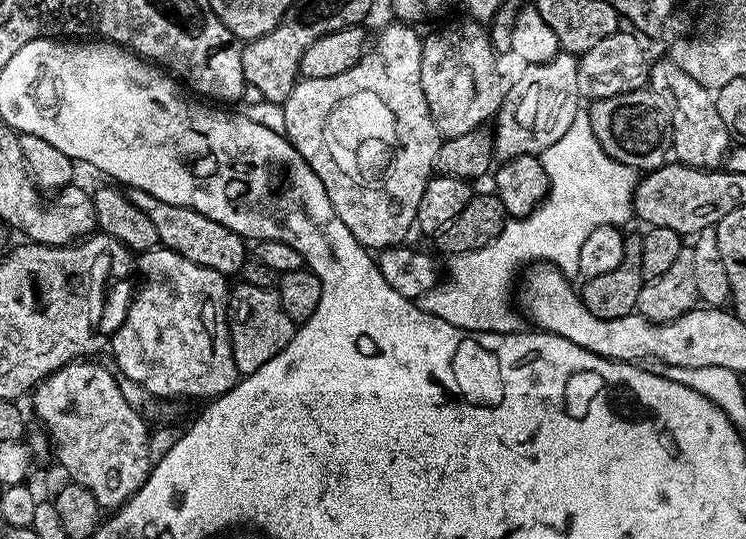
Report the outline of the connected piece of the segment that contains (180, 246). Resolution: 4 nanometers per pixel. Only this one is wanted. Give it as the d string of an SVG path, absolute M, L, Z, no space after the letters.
M128 188L128 197L154 227L158 229L158 238L163 247L182 254L182 258L190 258L190 262L198 262L198 266L210 266L210 270L218 270L223 276L232 278L243 266L245 237L230 230L222 222L214 222L214 218L206 218L206 214L198 214L193 208L174 206L170 202L162 202L162 198L154 198L154 194L146 194L141 188Z

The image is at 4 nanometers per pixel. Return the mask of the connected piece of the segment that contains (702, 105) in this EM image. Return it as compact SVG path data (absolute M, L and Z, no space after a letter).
M664 58L651 65L650 88L664 101L672 118L672 147L675 159L691 168L716 170L723 165L728 154L730 137L726 122L718 115L715 95L704 88L690 74L678 70L671 58Z

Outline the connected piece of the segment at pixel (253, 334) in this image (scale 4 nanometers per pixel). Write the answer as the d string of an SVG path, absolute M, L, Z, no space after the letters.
M237 283L228 293L228 333L232 339L232 353L236 371L246 377L254 370L266 366L292 340L292 319L282 310L279 291L270 288Z

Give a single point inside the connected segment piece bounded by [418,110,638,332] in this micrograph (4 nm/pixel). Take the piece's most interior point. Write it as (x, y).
(586, 188)

